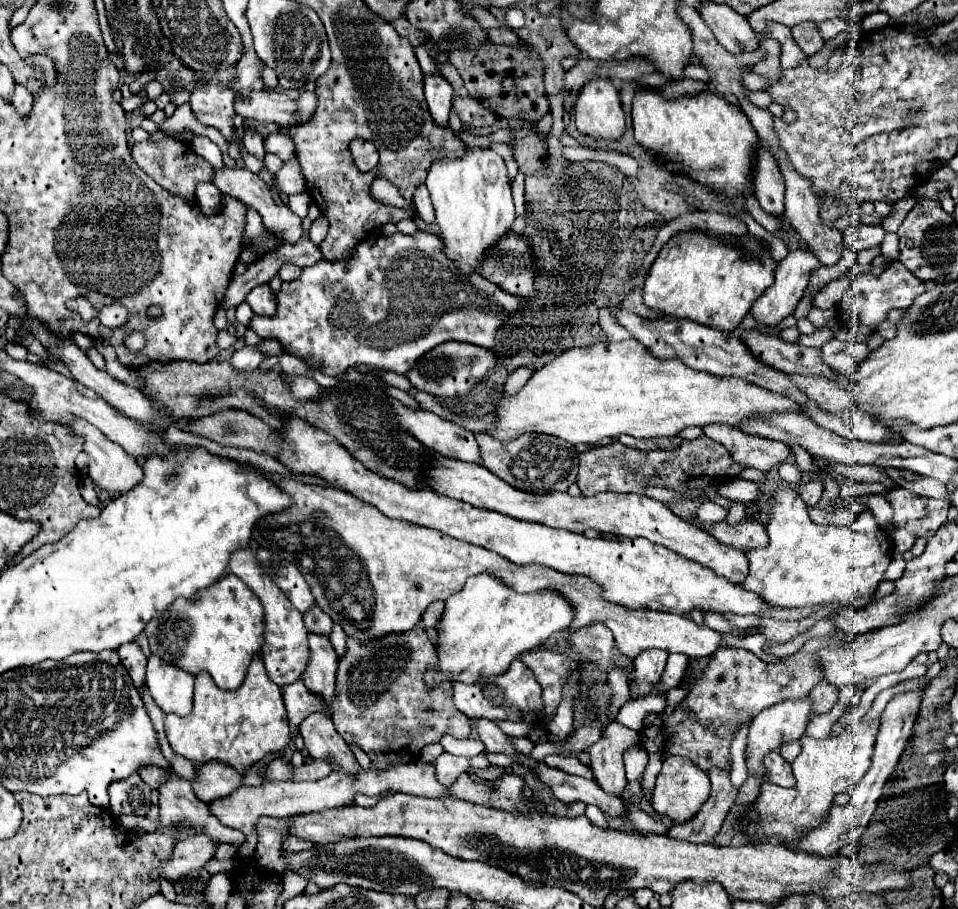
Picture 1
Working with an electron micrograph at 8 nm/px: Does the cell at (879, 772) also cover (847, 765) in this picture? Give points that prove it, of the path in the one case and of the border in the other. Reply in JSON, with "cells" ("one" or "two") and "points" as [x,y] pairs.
{"cells":"two","points":[[849,793],[854,788],[854,785],[857,785],[862,780],[866,771],[870,768],[876,735],[879,731],[878,721]]}

